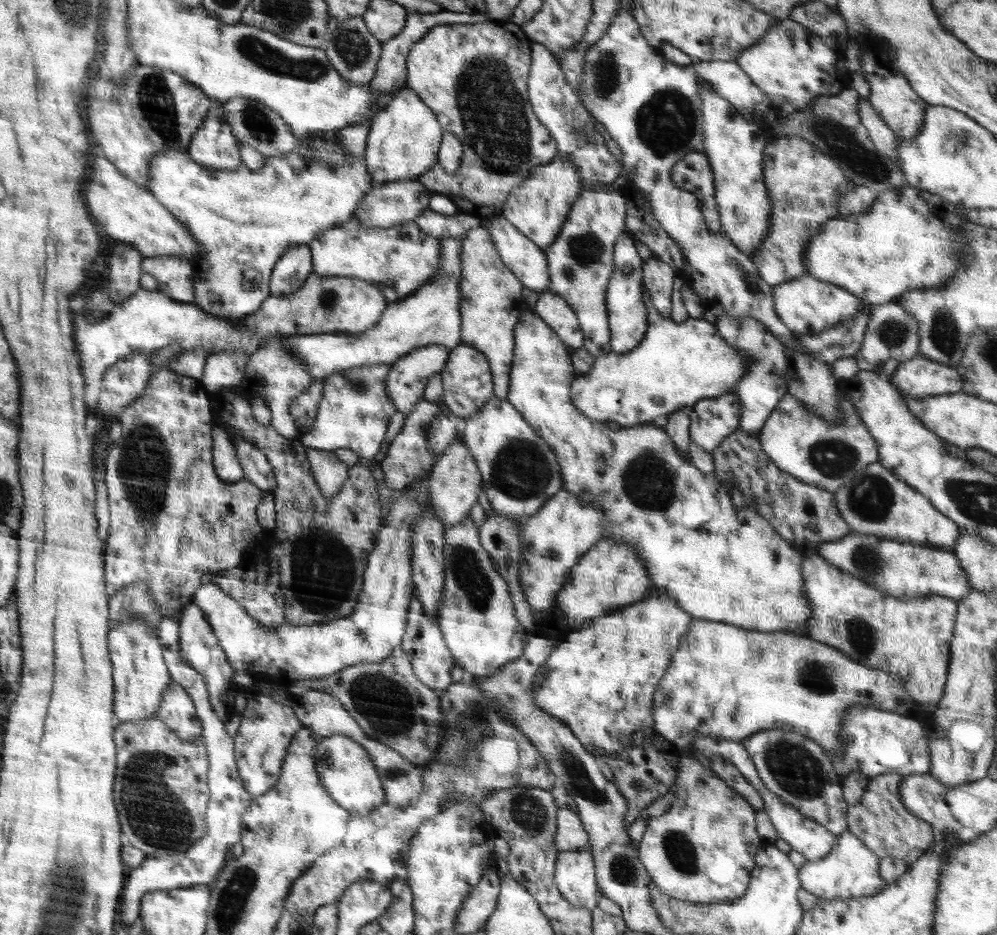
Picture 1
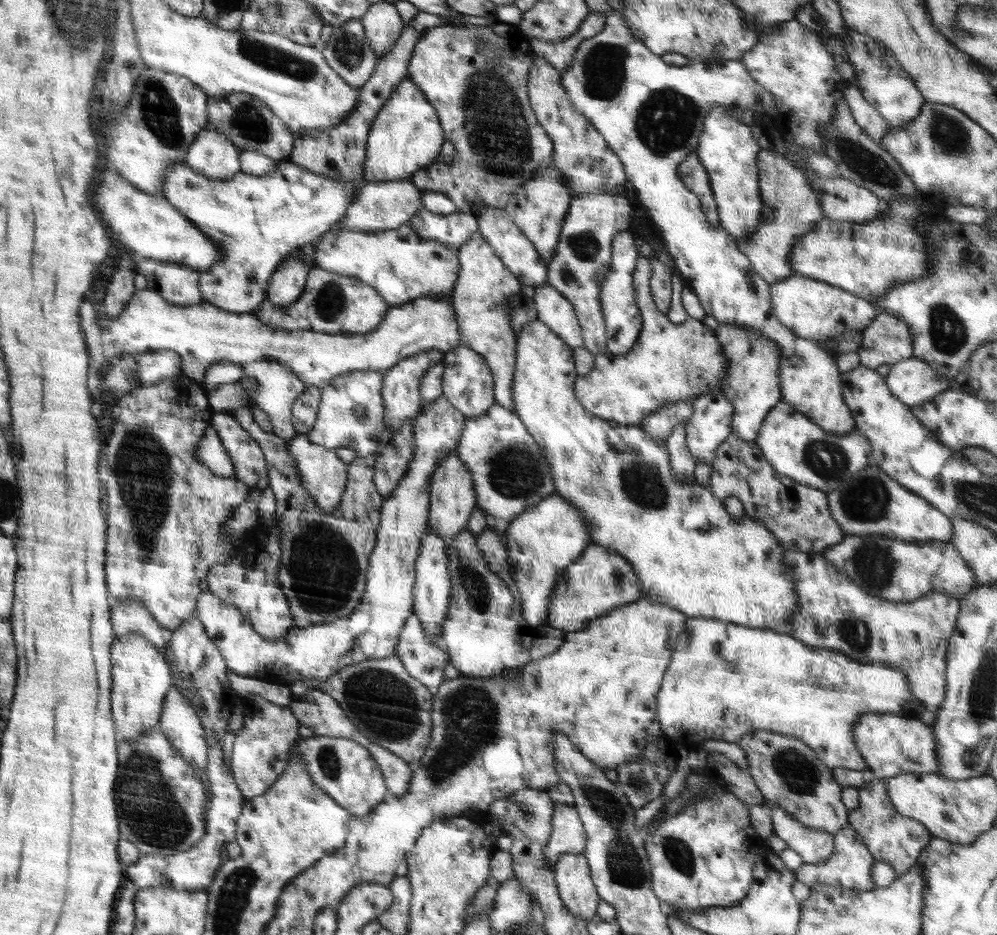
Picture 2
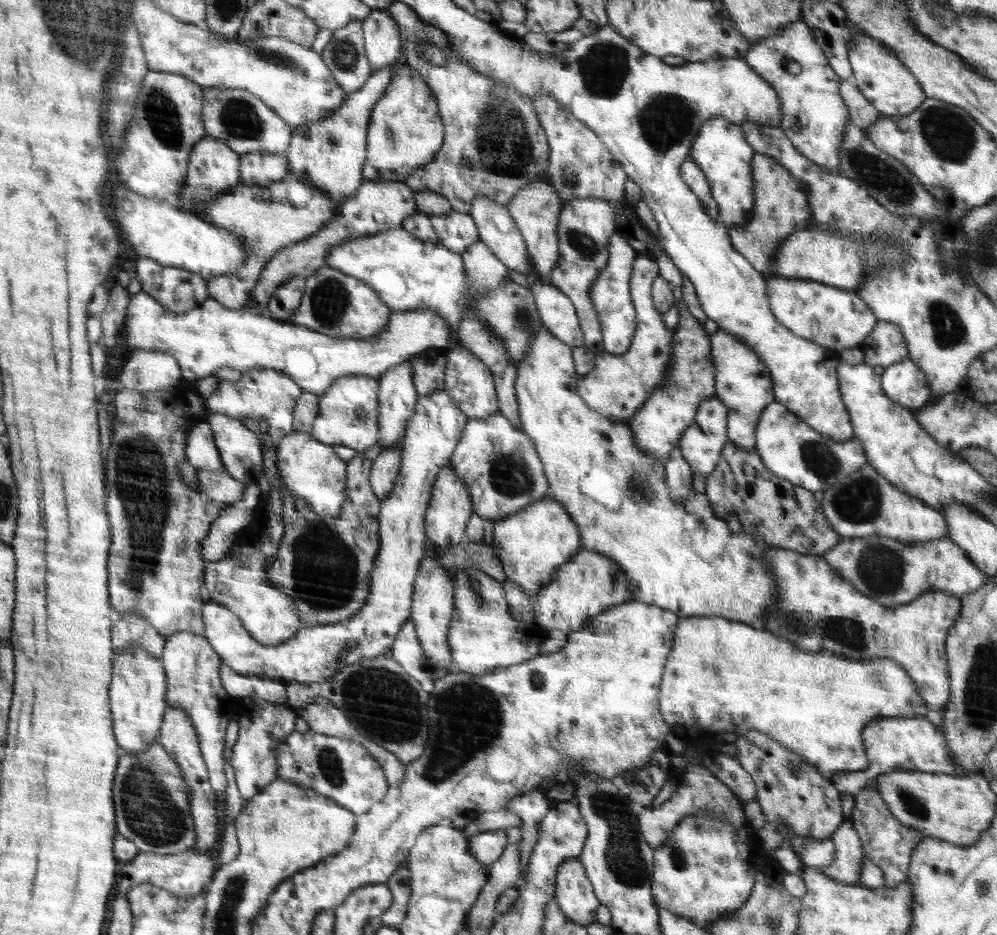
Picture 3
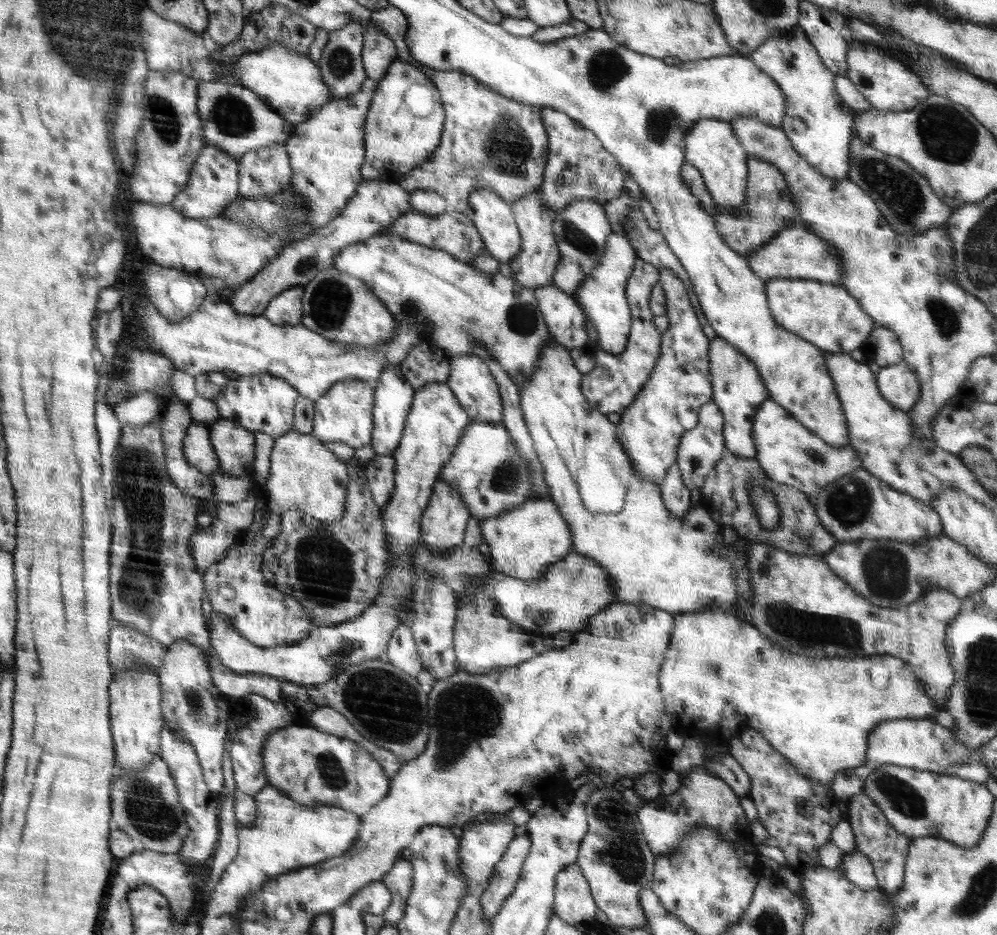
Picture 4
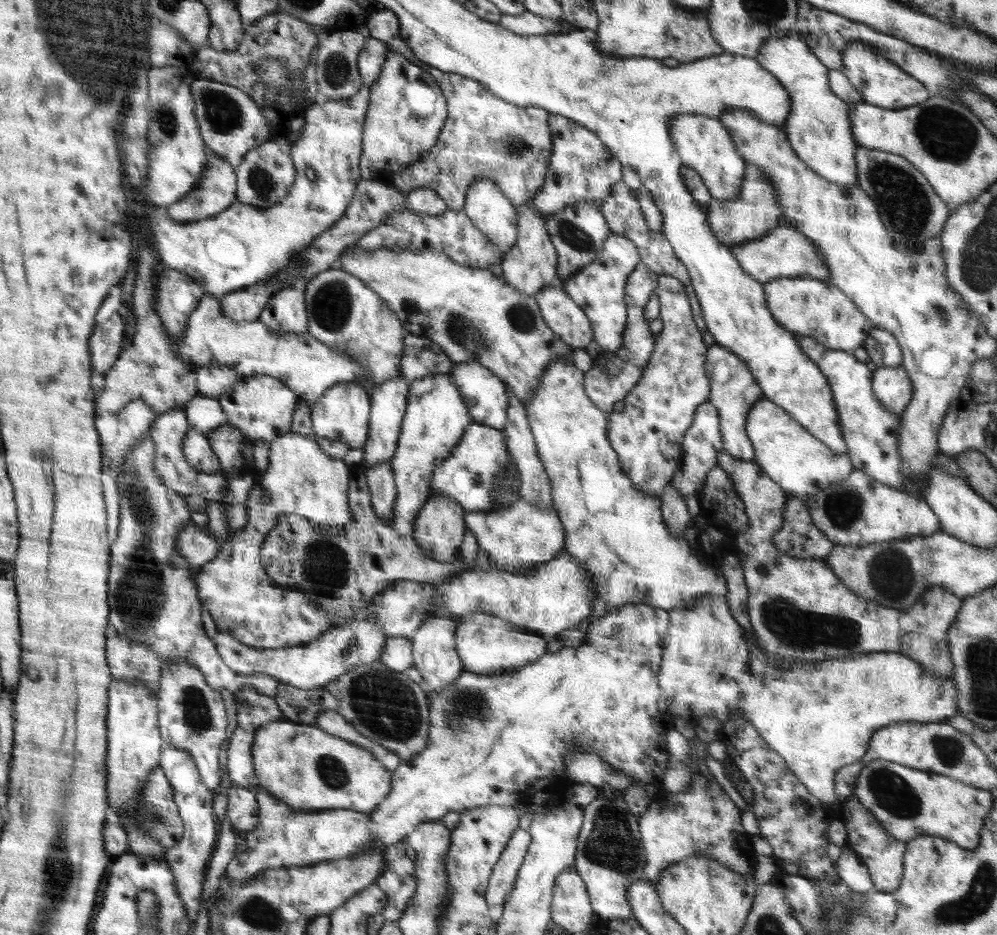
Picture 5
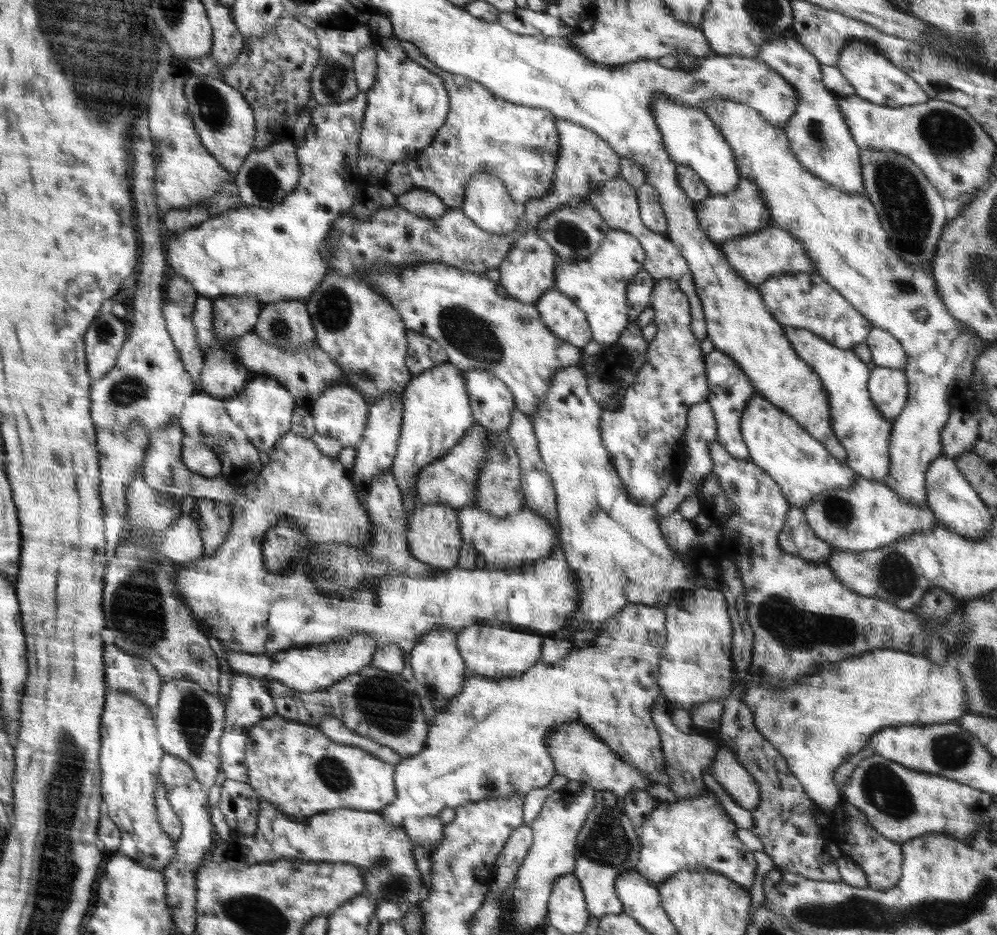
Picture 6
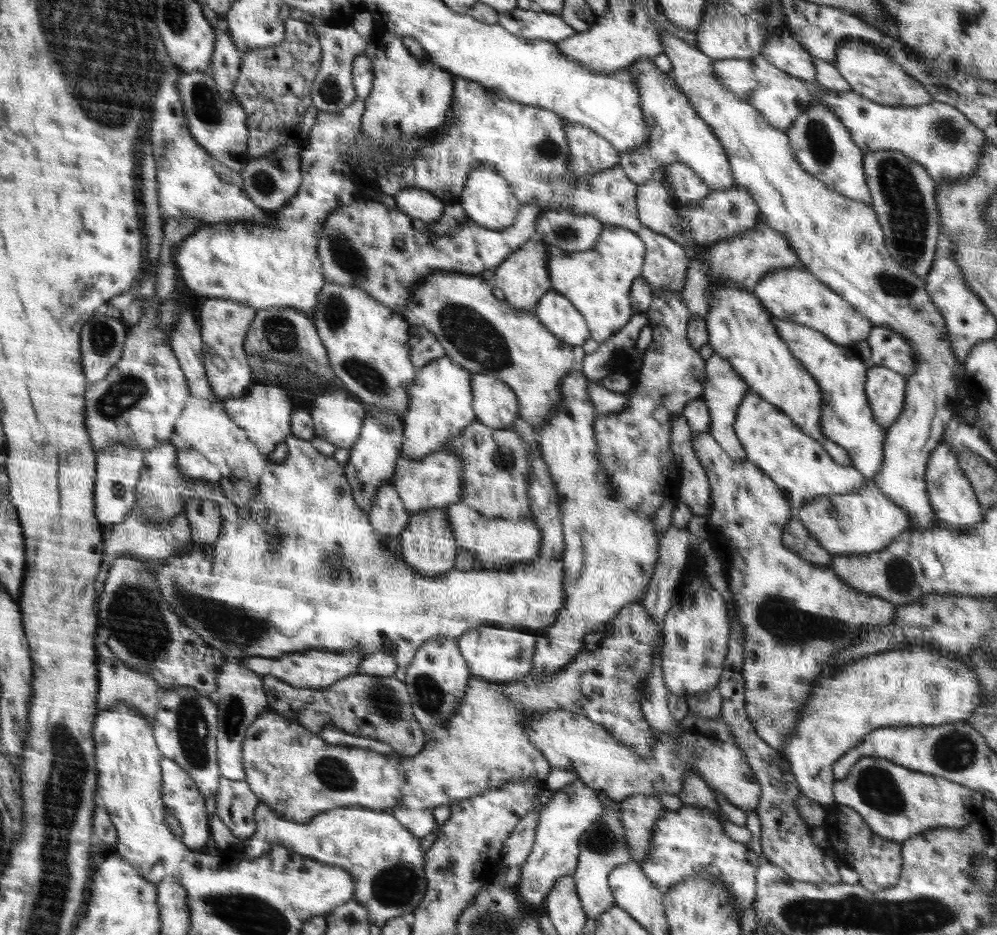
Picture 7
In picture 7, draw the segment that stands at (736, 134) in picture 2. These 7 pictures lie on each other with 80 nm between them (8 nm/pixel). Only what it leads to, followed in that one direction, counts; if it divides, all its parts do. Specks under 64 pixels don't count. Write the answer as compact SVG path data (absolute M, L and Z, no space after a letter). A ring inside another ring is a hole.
M652 57L638 59L629 68L637 72L642 109L652 129L652 136L649 147L642 147L640 151L628 149L621 153L619 165L625 169L625 175L640 186L654 178L660 167L684 163L702 177L710 192L732 188L734 178L725 149L711 127L698 116L685 93L680 92L674 82L667 79L656 67Z

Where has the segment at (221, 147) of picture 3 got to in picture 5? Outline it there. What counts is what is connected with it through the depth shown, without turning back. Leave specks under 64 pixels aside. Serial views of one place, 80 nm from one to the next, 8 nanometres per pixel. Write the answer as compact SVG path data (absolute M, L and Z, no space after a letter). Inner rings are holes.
M207 150L209 164L199 185L184 199L167 206L169 216L182 223L210 218L226 210L236 198L235 169Z

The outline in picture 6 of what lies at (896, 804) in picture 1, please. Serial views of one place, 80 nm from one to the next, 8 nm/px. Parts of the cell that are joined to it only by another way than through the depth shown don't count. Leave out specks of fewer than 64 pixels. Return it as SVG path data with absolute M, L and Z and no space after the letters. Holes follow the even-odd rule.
M841 801L830 815L831 829L827 831L829 841L834 842L840 849L841 856L854 861L866 873L868 887L881 891L892 888L901 879L903 852L901 843L884 838L869 823L866 815L854 805Z

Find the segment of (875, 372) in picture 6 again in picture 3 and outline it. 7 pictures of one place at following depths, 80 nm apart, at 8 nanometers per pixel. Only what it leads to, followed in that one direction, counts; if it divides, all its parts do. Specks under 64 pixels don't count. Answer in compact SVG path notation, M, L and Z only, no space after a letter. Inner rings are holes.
M907 358L886 367L881 374L881 384L890 400L913 411L924 406L932 393L926 373Z

